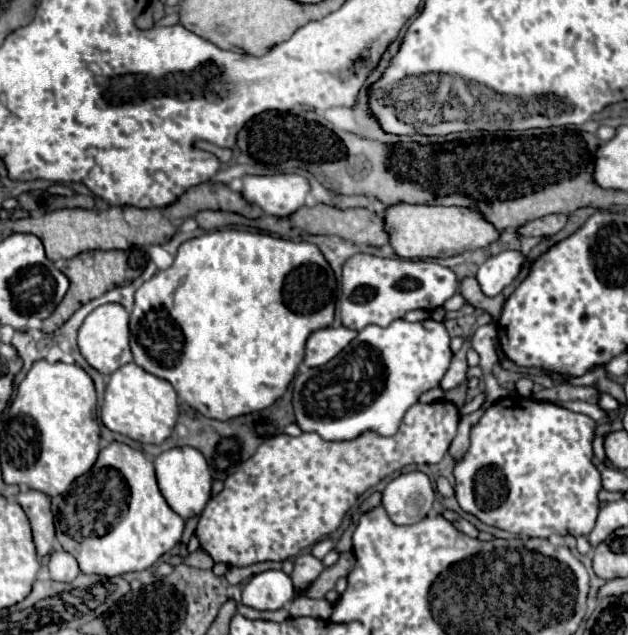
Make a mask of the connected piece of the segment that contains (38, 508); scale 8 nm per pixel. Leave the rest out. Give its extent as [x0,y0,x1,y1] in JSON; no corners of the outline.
[17,489,55,557]

